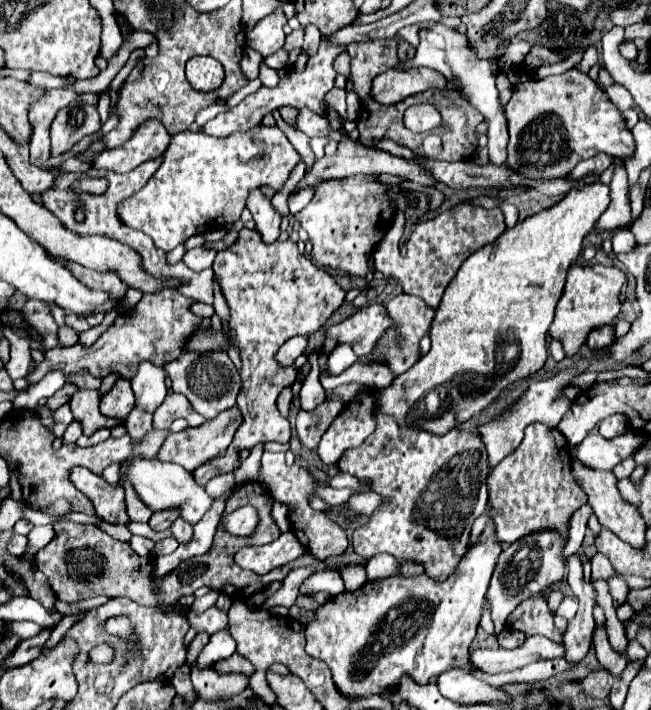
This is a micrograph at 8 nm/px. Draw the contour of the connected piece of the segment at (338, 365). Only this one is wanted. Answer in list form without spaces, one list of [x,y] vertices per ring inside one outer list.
[[[336,345],[334,351],[328,355],[326,361],[326,373],[328,375],[340,375],[342,371],[346,371],[352,363],[354,363],[354,353],[350,349],[350,345]]]

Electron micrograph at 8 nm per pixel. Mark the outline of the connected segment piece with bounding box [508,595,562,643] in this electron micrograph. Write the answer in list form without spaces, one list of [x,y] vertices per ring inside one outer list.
[[[540,595],[522,601],[508,617],[508,627],[520,629],[526,635],[544,635],[548,639],[562,643],[562,633],[554,627],[546,599]]]

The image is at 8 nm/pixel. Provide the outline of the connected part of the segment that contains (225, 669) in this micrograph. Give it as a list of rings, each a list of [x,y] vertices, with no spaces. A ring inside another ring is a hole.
[[[238,653],[226,657],[226,659],[220,659],[212,665],[212,669],[216,673],[240,673],[240,675],[246,675],[246,677],[252,677],[256,673],[256,667],[250,665],[250,661],[246,661],[244,657],[240,657]]]

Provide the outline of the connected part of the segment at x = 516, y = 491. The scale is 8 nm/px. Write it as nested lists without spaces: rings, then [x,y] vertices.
[[[534,423],[528,425],[526,435],[520,443],[518,449],[514,449],[508,457],[504,457],[496,467],[490,469],[488,479],[488,515],[496,523],[496,537],[502,543],[512,543],[536,529],[560,529],[560,533],[568,533],[568,521],[572,513],[586,503],[586,493],[580,489],[580,485],[574,481],[570,473],[570,451],[568,451],[568,441],[562,437],[558,429],[550,429],[546,425]]]

